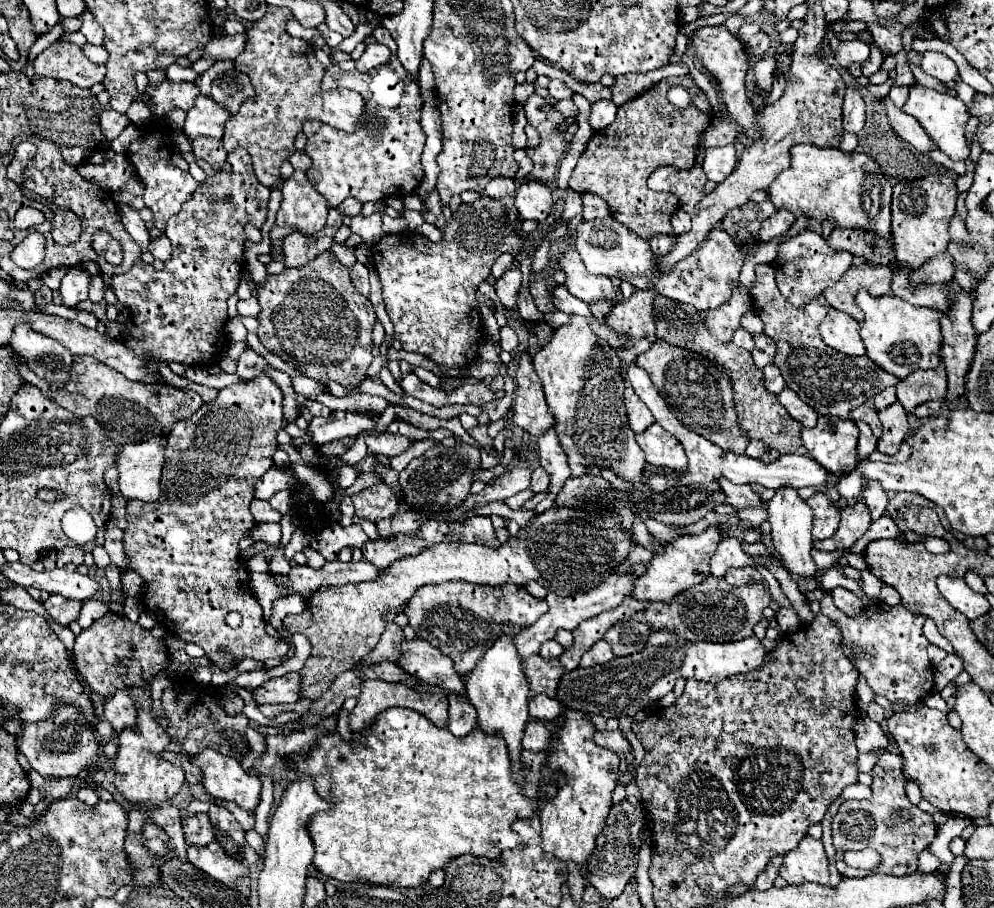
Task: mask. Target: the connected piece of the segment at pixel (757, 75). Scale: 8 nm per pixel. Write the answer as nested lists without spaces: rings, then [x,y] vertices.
[[[772,55],[762,57],[756,65],[754,65],[754,83],[758,89],[762,89],[762,93],[768,93],[772,89],[772,79],[774,79],[774,71],[776,71],[776,61]]]

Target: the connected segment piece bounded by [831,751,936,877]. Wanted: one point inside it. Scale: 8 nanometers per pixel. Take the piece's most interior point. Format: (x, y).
(888, 822)

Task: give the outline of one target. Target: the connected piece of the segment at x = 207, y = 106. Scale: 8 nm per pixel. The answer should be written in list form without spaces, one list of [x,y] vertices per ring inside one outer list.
[[[198,95],[194,107],[186,115],[184,135],[192,141],[196,135],[208,135],[214,139],[222,139],[224,123],[228,121],[228,111],[218,105],[214,99],[206,95]]]

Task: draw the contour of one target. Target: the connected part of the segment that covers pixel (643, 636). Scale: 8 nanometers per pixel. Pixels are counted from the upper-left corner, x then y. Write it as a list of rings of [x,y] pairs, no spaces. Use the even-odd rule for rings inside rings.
[[[626,621],[626,623],[616,623],[612,625],[606,635],[604,641],[610,643],[612,651],[616,657],[626,657],[632,653],[638,653],[648,637],[650,637],[652,629],[640,621]]]

